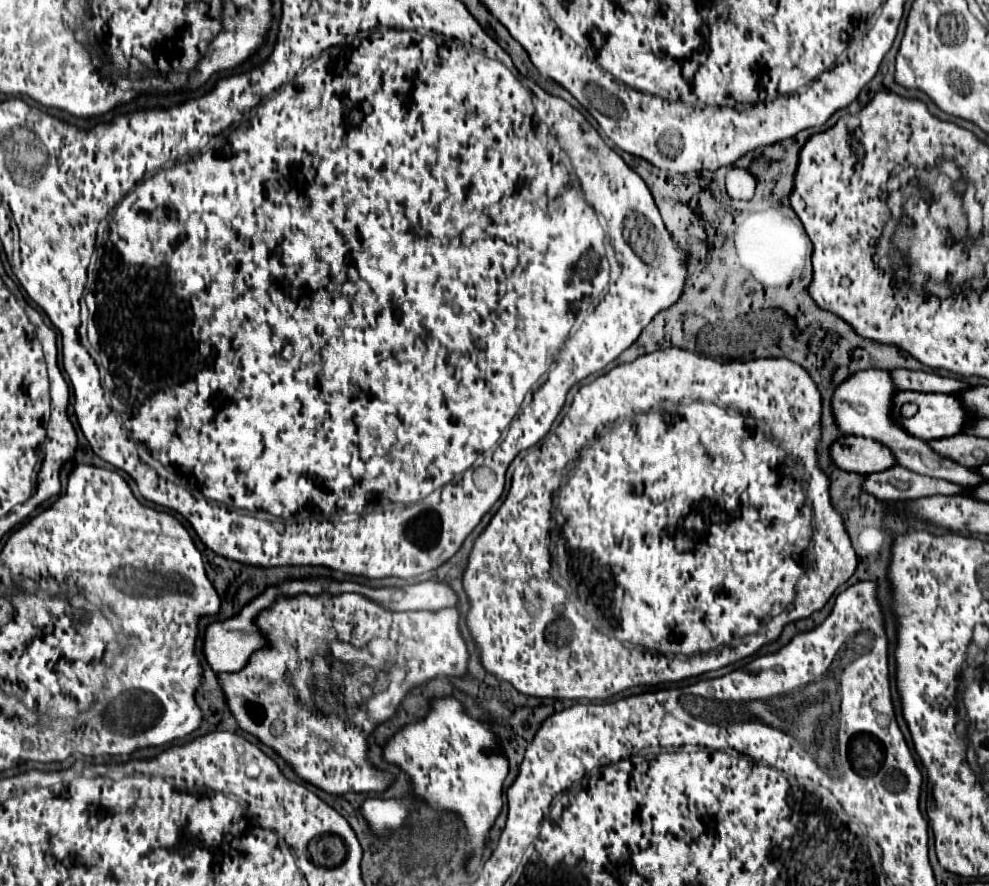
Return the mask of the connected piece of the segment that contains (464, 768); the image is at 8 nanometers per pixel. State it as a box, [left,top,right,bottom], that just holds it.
[385,698,509,852]

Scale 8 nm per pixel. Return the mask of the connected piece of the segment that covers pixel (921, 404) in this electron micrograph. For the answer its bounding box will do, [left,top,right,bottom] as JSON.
[893,392,971,440]

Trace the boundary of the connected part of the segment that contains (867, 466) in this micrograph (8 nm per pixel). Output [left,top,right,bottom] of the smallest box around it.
[829,436,895,474]

